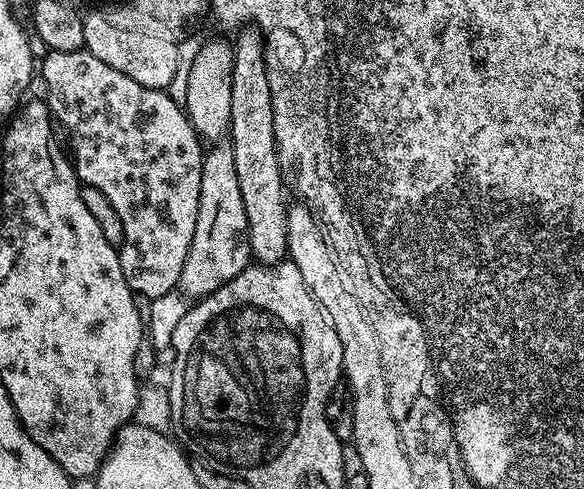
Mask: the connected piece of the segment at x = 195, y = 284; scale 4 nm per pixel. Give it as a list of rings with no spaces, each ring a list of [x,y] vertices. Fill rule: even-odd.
[[[229,140],[215,141],[205,150],[202,159],[200,207],[196,215],[196,231],[192,235],[192,247],[188,247],[188,259],[184,259],[184,271],[180,271],[178,289],[187,298],[204,298],[209,293],[224,287],[224,283],[236,279],[236,275],[240,275],[240,271],[244,271],[251,261],[248,217],[244,215],[244,199],[240,196],[240,183],[236,180],[236,155],[232,155]]]

